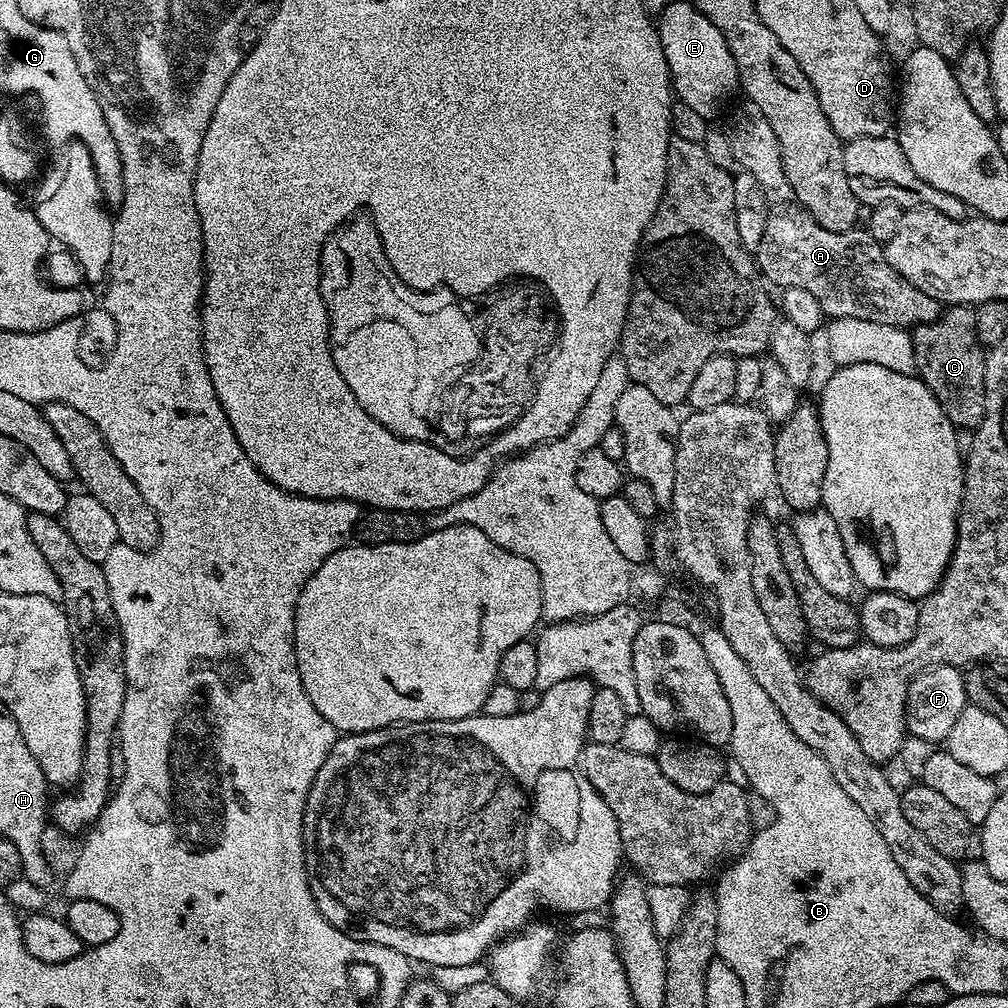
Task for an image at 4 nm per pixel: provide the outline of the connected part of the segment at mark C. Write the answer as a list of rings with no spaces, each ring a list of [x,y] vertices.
[[[948,306],[934,322],[917,324],[910,332],[914,346],[915,375],[934,394],[946,418],[957,429],[975,430],[986,414],[984,401],[985,349],[976,337],[974,311],[968,306]]]

